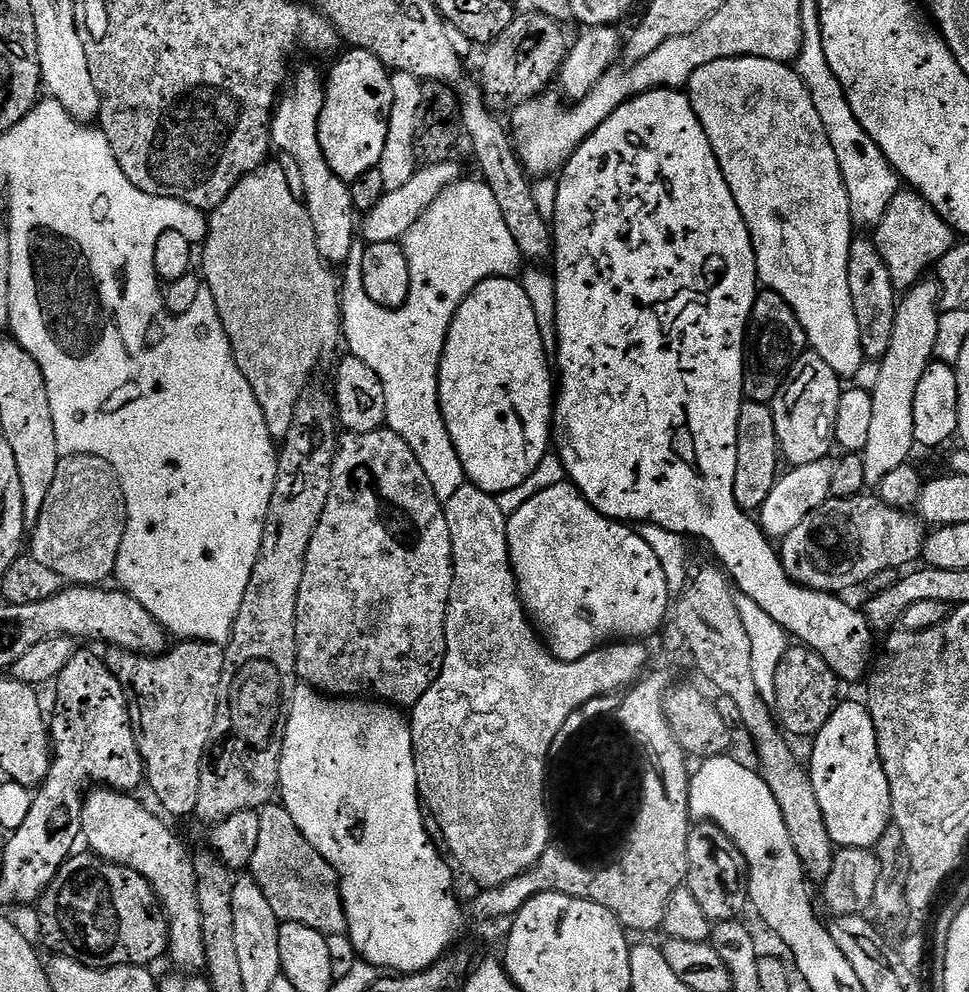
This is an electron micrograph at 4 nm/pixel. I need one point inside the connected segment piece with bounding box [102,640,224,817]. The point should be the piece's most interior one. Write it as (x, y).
(173, 699)

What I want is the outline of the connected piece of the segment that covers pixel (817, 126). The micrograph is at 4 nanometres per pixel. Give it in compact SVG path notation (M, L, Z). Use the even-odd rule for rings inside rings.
M735 56L718 62L710 62L702 66L692 75L692 81L686 86L686 95L692 104L694 114L702 122L702 130L706 130L706 138L710 138L710 146L722 166L722 174L726 178L726 186L734 194L734 202L738 202L738 210L742 210L742 218L750 230L750 238L756 255L756 274L759 283L765 289L776 292L794 310L798 322L802 322L802 330L806 330L811 351L817 352L822 362L828 363L830 370L837 372L841 378L853 378L866 357L862 350L862 334L858 334L858 318L854 318L854 298L850 298L850 246L854 239L852 224L854 213L850 194L846 190L846 182L842 178L842 170L838 166L838 154L834 154L834 146L826 134L826 126L822 126L822 118L818 118L818 110L814 110L814 98L810 98L810 90L795 67L774 62L757 56Z

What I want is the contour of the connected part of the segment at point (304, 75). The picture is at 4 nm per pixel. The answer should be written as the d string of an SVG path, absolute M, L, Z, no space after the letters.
M304 68L291 81L290 87L283 93L272 114L270 140L281 153L290 154L302 170L305 194L302 197L304 207L310 214L314 226L314 238L318 242L318 254L330 266L344 264L352 256L352 247L358 240L358 213L352 201L349 181L338 178L322 154L322 142L318 142L318 126L324 105L325 81L322 72L316 68Z

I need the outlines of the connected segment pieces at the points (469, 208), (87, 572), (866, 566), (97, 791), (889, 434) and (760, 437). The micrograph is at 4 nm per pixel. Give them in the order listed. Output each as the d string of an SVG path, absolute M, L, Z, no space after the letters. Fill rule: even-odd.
M461 178L446 190L442 190L442 194L438 194L438 198L434 198L434 202L422 214L422 218L418 218L418 222L414 222L414 226L410 226L410 230L405 234L402 247L410 262L410 294L405 304L400 308L383 308L374 302L370 302L370 298L359 291L356 291L356 293L344 290L340 293L342 332L345 337L352 336L351 355L362 358L366 362L366 366L370 366L370 370L374 370L374 374L378 374L378 378L382 378L382 386L386 390L387 427L399 434L406 442L406 446L410 446L410 450L414 450L414 458L418 458L418 463L422 466L422 470L426 470L426 478L430 482L430 487L434 489L434 494L442 502L447 502L450 498L454 498L454 494L458 494L458 490L466 482L464 467L458 458L458 450L450 438L450 430L446 430L446 422L442 418L442 410L440 409L440 359L444 353L444 343L448 337L448 331L454 322L454 314L458 310L458 306L462 306L462 302L470 294L470 290L474 290L474 286L486 282L492 276L511 277L513 274L519 273L522 268L520 251L514 242L513 235L510 234L509 227L506 226L506 218L502 218L502 209L498 207L498 201L494 199L490 186L485 184L483 179L475 179L467 180L467 178Z
M65 456L58 466L58 474L54 474L54 483L50 486L50 494L42 504L42 514L38 522L30 528L30 554L42 566L54 570L61 581L72 586L100 586L104 580L113 575L118 562L118 550L122 546L122 538L126 534L128 511L122 486L118 482L118 474L106 458L93 456Z
M861 494L841 500L829 498L822 506L818 506L818 510L809 514L795 530L790 530L788 536L783 537L784 569L792 581L819 592L844 594L847 588L864 586L880 570L891 568L904 570L921 559L922 549L926 544L925 525L915 515L899 508L891 508L880 499L879 495L868 495Z
M96 786L91 789L84 797L84 805L82 806L82 826L80 831L82 833L83 843L88 843L93 853L100 856L103 860L111 860L114 864L125 864L130 870L134 870L138 874L142 874L142 878L146 878L146 882L150 882L150 886L154 890L154 894L159 898L160 904L164 908L164 913L168 919L168 950L167 955L172 956L172 960L177 964L177 969L183 970L188 974L196 974L201 970L207 969L207 958L206 958L206 942L202 942L202 910L198 910L198 884L196 882L196 862L193 853L188 853L188 848L143 804L140 800L135 800L137 797L135 795L118 792L114 788L105 788L103 786Z
M917 282L914 287L907 289L899 301L896 317L894 318L894 338L890 340L890 350L880 362L881 378L872 390L874 418L870 426L870 442L866 442L863 450L866 478L869 485L879 485L880 480L890 474L890 470L898 470L898 466L909 463L908 456L914 449L914 394L918 394L918 382L922 382L922 374L926 374L928 365L933 363L938 342L938 328L942 315L942 293L939 283L924 284Z
M745 399L738 414L738 470L734 478L736 501L740 509L749 514L759 513L760 507L770 498L777 480L782 475L782 457L778 430L774 430L772 408L762 402Z

